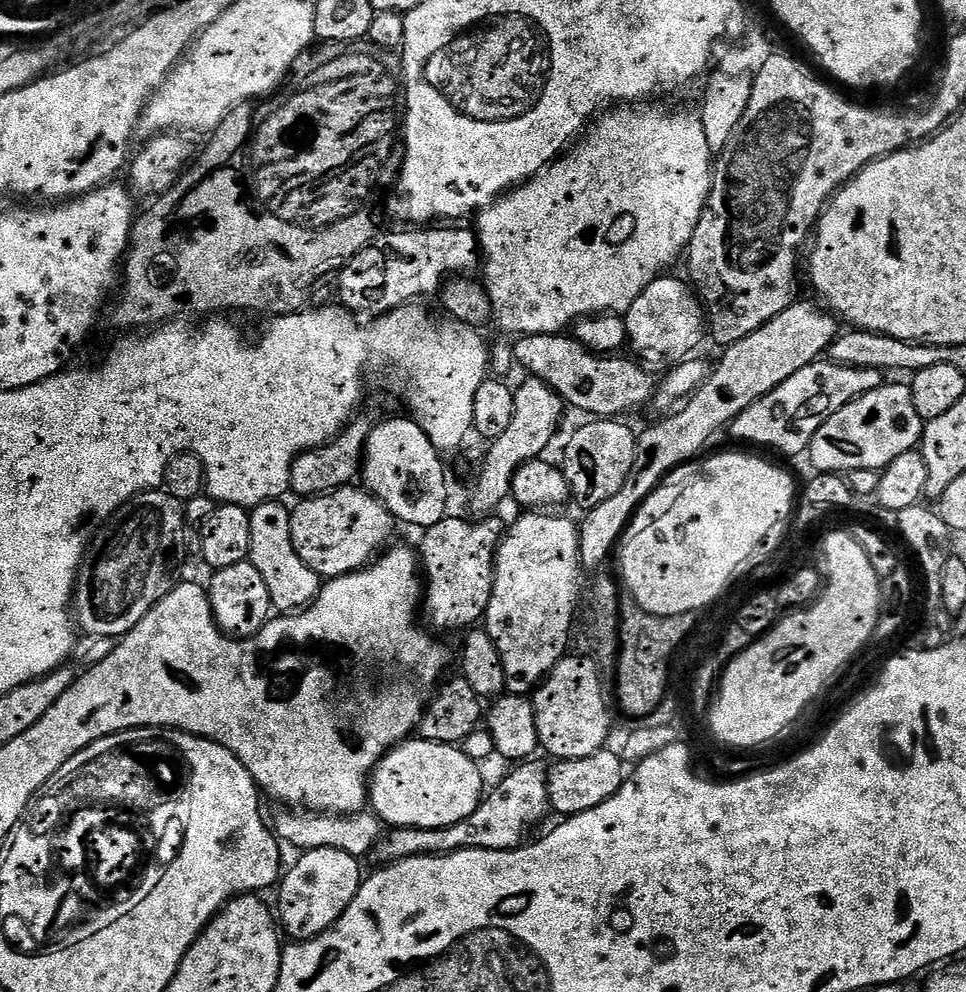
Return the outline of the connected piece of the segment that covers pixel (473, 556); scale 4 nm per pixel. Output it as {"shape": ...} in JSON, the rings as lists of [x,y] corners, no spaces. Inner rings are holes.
{"shape":[[[449,514],[442,522],[423,529],[418,547],[418,556],[422,561],[422,572],[426,577],[426,612],[433,629],[441,628],[444,632],[456,632],[459,628],[471,629],[479,625],[490,606],[490,594],[496,581],[496,552],[506,535],[506,524],[496,518],[472,518],[463,520],[460,516]]]}

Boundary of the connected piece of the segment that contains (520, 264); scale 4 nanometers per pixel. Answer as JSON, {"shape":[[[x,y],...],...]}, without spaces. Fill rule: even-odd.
{"shape":[[[620,106],[620,107],[617,107],[617,108],[616,108],[616,109],[615,109],[615,110],[612,110],[612,111],[616,111],[616,110],[617,110],[617,112],[612,112],[612,111],[609,111],[609,112],[608,112],[608,113],[607,113],[607,114],[604,114],[604,115],[608,115],[608,114],[609,114],[609,116],[604,116],[604,115],[601,115],[601,116],[600,116],[600,117],[599,117],[599,119],[597,119],[597,120],[596,120],[596,121],[595,121],[595,123],[593,123],[593,124],[592,124],[592,125],[591,125],[591,127],[589,127],[589,128],[588,128],[588,129],[587,129],[587,132],[586,132],[586,135],[585,135],[585,136],[584,136],[584,137],[583,137],[583,139],[581,139],[581,140],[580,140],[580,141],[579,141],[579,143],[577,143],[577,144],[576,144],[576,145],[575,145],[575,147],[573,147],[573,148],[572,148],[572,149],[571,149],[571,150],[569,150],[569,151],[567,151],[567,152],[565,152],[565,153],[563,153],[563,155],[561,155],[561,156],[560,156],[560,157],[559,157],[559,158],[557,158],[557,159],[555,159],[555,160],[553,160],[553,161],[552,161],[552,163],[551,163],[551,164],[549,164],[549,165],[548,165],[548,167],[547,167],[547,168],[545,168],[545,169],[544,169],[544,171],[542,171],[542,172],[540,172],[540,173],[539,173],[539,174],[538,174],[538,175],[536,175],[536,176],[534,176],[534,177],[532,177],[532,179],[530,179],[530,180],[525,180],[525,181],[524,181],[524,183],[523,183],[523,184],[521,184],[521,185],[519,185],[519,186],[517,186],[517,187],[515,187],[515,188],[513,188],[513,189],[512,189],[512,191],[511,191],[511,192],[509,192],[509,193],[507,193],[507,194],[505,194],[505,195],[503,195],[503,196],[501,196],[501,197],[499,197],[499,198],[497,198],[497,199],[496,199],[496,201],[495,201],[495,202],[493,202],[493,203],[492,203],[492,205],[491,205],[491,206],[490,206],[490,207],[488,207],[488,208],[485,208],[485,209],[484,209],[484,211],[483,211],[483,212],[481,212],[481,213],[479,213],[479,215],[477,215],[477,216],[476,216],[476,217],[475,217],[475,220],[476,220],[476,224],[475,224],[475,223],[474,223],[474,231],[475,231],[475,234],[476,234],[476,238],[477,238],[477,240],[479,240],[479,241],[480,241],[480,251],[481,251],[481,253],[482,253],[482,264],[483,264],[483,268],[482,268],[482,272],[485,272],[485,274],[486,274],[486,275],[488,275],[488,280],[487,280],[487,279],[486,279],[486,287],[487,287],[487,290],[488,290],[488,296],[489,296],[489,298],[491,298],[491,300],[492,300],[492,307],[493,307],[493,309],[494,309],[494,312],[495,312],[495,315],[496,315],[496,316],[497,316],[497,317],[499,317],[499,316],[504,316],[504,328],[505,328],[505,330],[506,330],[506,331],[508,331],[508,332],[516,332],[516,331],[517,331],[517,332],[516,332],[516,333],[520,333],[520,334],[535,334],[535,333],[538,333],[538,332],[541,332],[541,333],[542,333],[542,334],[560,334],[560,333],[563,333],[563,332],[564,332],[564,331],[565,331],[565,330],[568,330],[568,329],[571,329],[571,328],[572,328],[572,327],[573,327],[573,325],[575,325],[575,324],[576,324],[576,322],[577,322],[577,321],[578,321],[578,320],[580,320],[580,319],[581,319],[581,318],[583,318],[583,317],[592,317],[592,316],[594,316],[594,315],[597,315],[597,314],[624,314],[624,313],[625,313],[625,312],[626,312],[626,311],[627,311],[627,310],[628,310],[628,308],[629,308],[629,307],[630,307],[630,306],[631,306],[631,304],[632,304],[632,303],[633,303],[633,302],[634,302],[634,300],[635,300],[635,299],[636,299],[636,298],[638,298],[638,296],[639,296],[639,295],[640,295],[640,294],[642,294],[642,292],[643,292],[643,291],[644,291],[644,290],[646,290],[646,288],[647,288],[647,287],[648,287],[648,286],[650,286],[650,284],[651,284],[651,283],[652,283],[652,282],[654,282],[654,280],[655,280],[655,279],[656,279],[656,278],[657,278],[657,277],[658,277],[658,276],[660,276],[660,275],[661,275],[661,273],[663,273],[663,272],[664,272],[664,271],[665,271],[665,270],[668,270],[668,269],[671,269],[671,268],[668,268],[668,267],[670,267],[670,266],[671,266],[671,264],[672,264],[672,263],[674,263],[674,262],[675,262],[675,260],[676,260],[676,259],[678,259],[678,258],[679,258],[679,256],[680,256],[680,259],[681,259],[681,256],[682,256],[682,253],[683,253],[683,252],[684,252],[684,251],[685,251],[685,249],[687,249],[687,246],[688,246],[688,243],[689,243],[689,242],[690,242],[690,238],[691,238],[691,237],[692,237],[692,235],[693,235],[693,234],[694,234],[694,230],[695,230],[695,229],[696,229],[696,227],[697,227],[697,226],[698,226],[698,222],[699,222],[699,221],[700,221],[700,212],[699,212],[699,211],[696,211],[696,210],[700,210],[700,209],[703,209],[703,207],[704,207],[704,205],[705,205],[705,204],[707,204],[707,202],[708,202],[708,192],[709,192],[709,191],[710,191],[710,190],[711,190],[711,188],[712,188],[712,170],[713,170],[713,165],[712,165],[712,164],[711,164],[711,163],[710,163],[710,151],[709,151],[709,149],[708,149],[708,146],[707,146],[707,142],[706,142],[706,141],[705,141],[705,140],[704,140],[704,138],[703,138],[703,135],[702,135],[702,133],[701,133],[701,125],[700,125],[700,122],[699,122],[699,119],[696,119],[696,118],[693,118],[693,117],[692,117],[692,120],[691,120],[691,118],[690,118],[690,117],[688,117],[688,116],[683,116],[683,114],[682,114],[682,113],[680,113],[680,112],[672,112],[672,113],[668,113],[668,112],[667,112],[667,110],[666,110],[666,109],[664,109],[664,108],[640,108],[640,107],[644,107],[644,106]],[[687,196],[689,196],[689,198],[690,198],[690,199],[692,199],[692,204],[693,204],[693,206],[694,206],[694,207],[696,207],[696,210],[694,210],[694,212],[664,212],[664,211],[666,211],[666,210],[667,210],[667,208],[668,208],[668,199],[672,199],[672,200],[684,200],[684,199],[686,199],[686,198],[687,198]]]}

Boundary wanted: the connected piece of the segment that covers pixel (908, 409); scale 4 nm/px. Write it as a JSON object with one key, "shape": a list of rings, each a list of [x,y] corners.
{"shape":[[[884,382],[830,414],[812,435],[806,456],[812,459],[816,472],[847,474],[854,470],[882,470],[898,454],[913,451],[921,443],[925,423],[918,410],[914,410],[911,387],[907,383]]]}

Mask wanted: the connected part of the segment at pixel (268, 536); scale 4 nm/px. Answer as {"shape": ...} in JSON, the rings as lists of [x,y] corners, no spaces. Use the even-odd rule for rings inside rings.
{"shape":[[[268,500],[251,509],[252,517],[252,555],[250,563],[266,578],[266,586],[270,590],[272,607],[276,610],[304,610],[315,601],[320,594],[322,577],[317,572],[310,570],[306,562],[294,550],[294,542],[290,534],[292,513],[289,505],[284,505],[280,500]]]}

